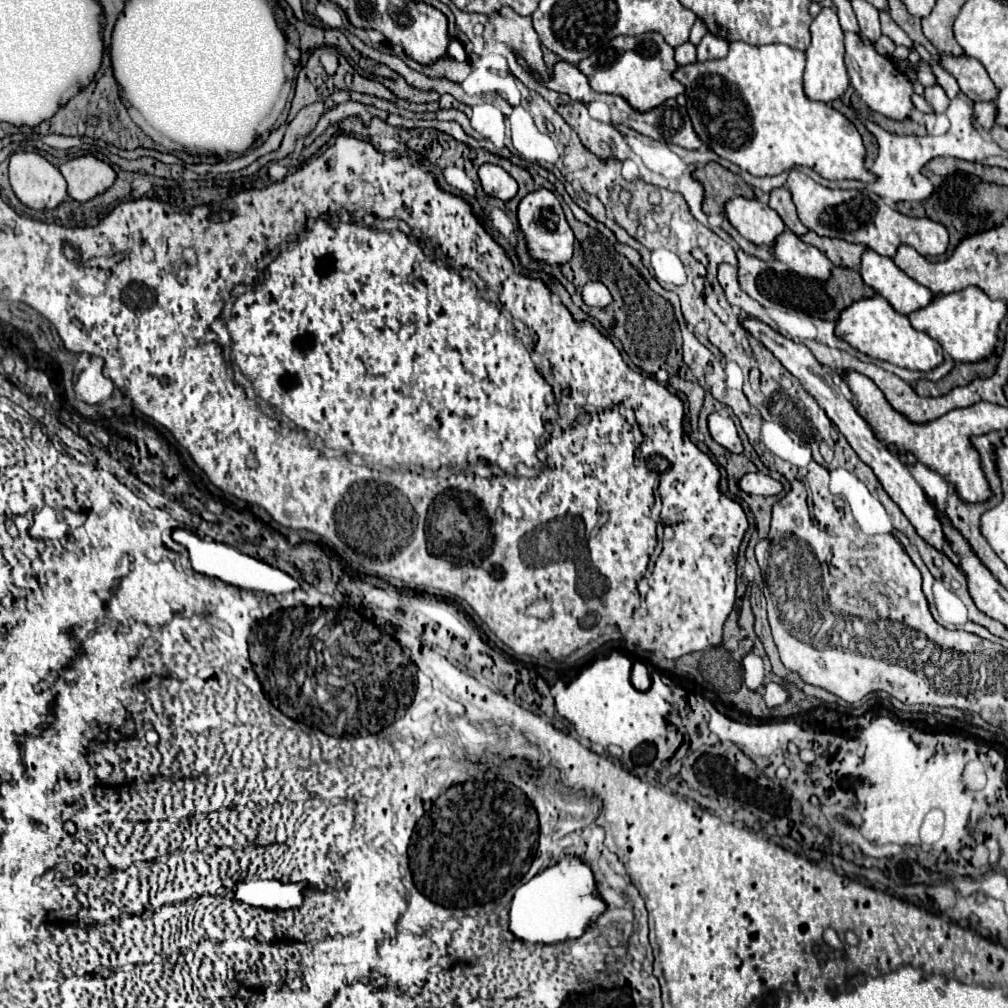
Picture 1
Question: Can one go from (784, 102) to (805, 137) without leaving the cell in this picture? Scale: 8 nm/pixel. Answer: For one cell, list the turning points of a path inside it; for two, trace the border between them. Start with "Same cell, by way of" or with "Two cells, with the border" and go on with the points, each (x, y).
Same cell, by way of (779, 107)

